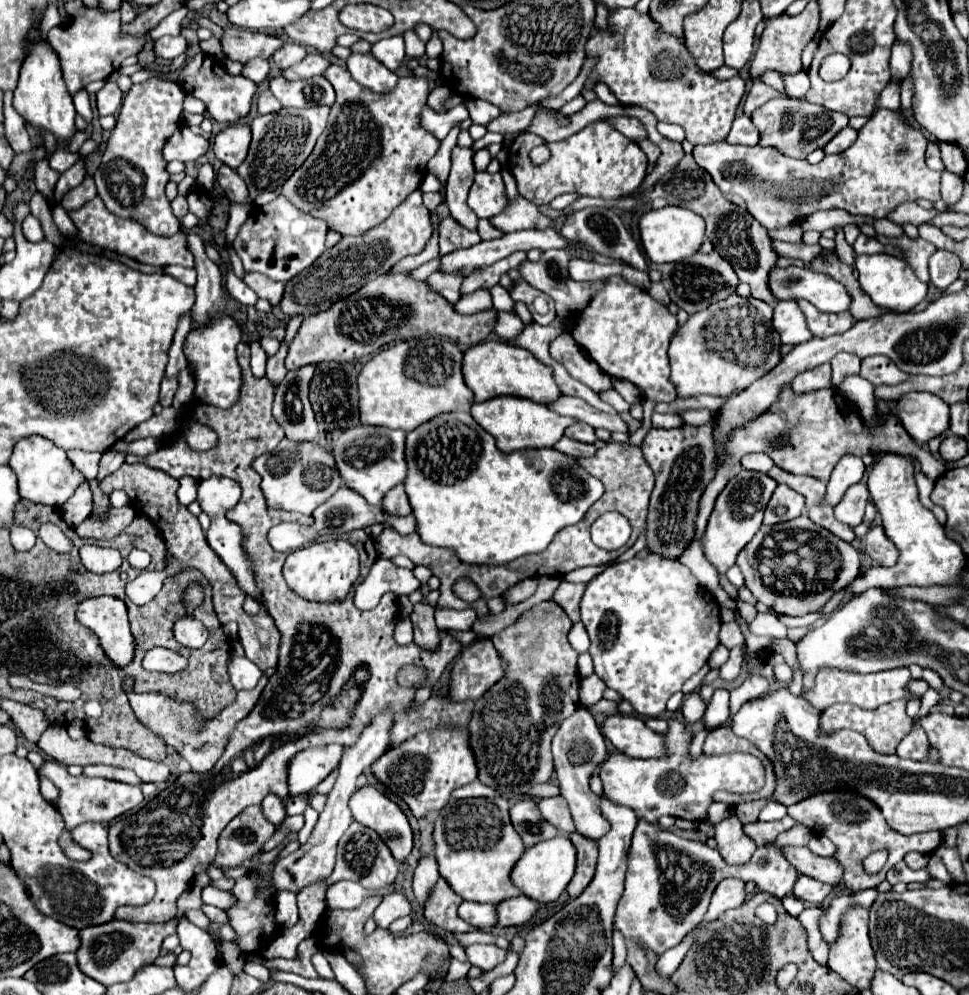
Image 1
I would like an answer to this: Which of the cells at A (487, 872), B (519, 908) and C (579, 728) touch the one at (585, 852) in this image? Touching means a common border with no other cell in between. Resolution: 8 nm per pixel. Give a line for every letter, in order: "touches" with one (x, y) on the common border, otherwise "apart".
A: apart
B: apart
C: touches (584, 836)

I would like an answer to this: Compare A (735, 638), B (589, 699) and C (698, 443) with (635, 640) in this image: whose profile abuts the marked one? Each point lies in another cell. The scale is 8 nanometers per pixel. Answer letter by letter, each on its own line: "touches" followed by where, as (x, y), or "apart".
A: touches (718, 633)
B: touches (600, 678)
C: touches (662, 556)

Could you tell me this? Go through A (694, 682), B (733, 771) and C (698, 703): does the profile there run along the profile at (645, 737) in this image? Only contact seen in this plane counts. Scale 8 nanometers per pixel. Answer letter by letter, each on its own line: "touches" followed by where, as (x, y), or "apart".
A: apart
B: touches (646, 758)
C: apart

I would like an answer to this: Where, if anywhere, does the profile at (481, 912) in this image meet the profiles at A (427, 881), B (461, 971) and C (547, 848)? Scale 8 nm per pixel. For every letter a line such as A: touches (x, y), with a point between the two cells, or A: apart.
A: apart
B: apart
C: apart

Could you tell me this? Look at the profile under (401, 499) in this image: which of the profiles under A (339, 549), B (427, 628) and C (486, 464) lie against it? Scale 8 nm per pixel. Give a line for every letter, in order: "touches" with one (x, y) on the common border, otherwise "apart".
A: apart
B: apart
C: touches (408, 498)

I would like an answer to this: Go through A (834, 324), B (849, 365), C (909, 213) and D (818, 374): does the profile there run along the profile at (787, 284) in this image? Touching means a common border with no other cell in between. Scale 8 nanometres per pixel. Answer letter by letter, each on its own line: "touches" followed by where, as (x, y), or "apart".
A: touches (818, 308)
B: apart
C: apart
D: apart

